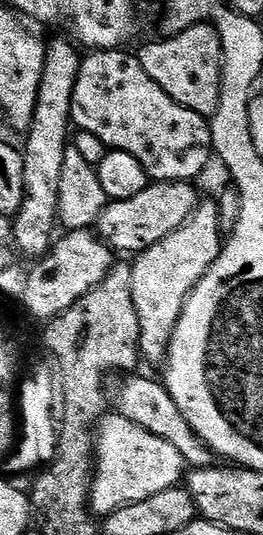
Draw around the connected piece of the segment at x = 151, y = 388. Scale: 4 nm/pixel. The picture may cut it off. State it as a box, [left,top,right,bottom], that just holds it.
[114,375,214,470]

